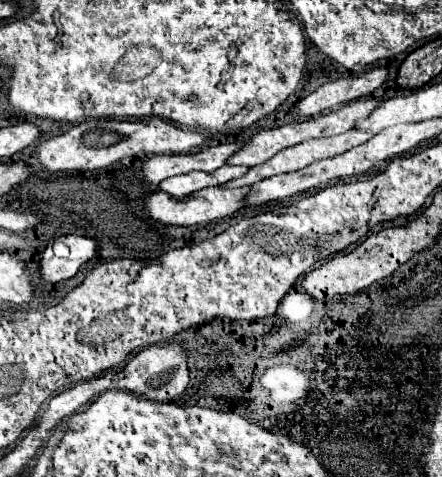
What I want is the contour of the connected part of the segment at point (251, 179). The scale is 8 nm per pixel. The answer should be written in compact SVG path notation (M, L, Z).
M349 131L345 135L337 135L337 137L329 137L329 139L307 139L305 143L301 143L297 147L279 151L277 157L269 159L267 163L251 167L247 175L243 175L241 179L233 179L233 183L227 183L225 187L251 187L251 185L259 183L261 179L299 171L319 159L327 159L327 157L345 153L349 149L365 143L369 137L373 137L373 133L369 133L369 131Z

